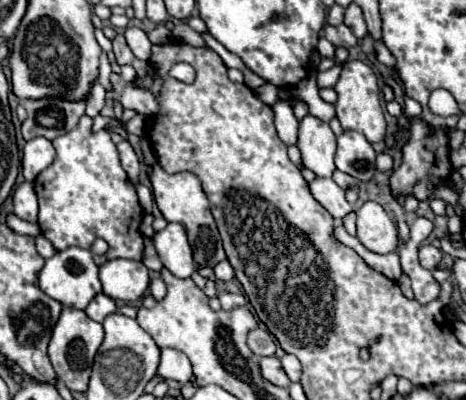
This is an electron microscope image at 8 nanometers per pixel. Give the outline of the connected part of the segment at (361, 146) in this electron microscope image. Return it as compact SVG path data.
M343 132L337 138L335 166L355 176L359 182L367 182L375 174L375 150L363 134Z

